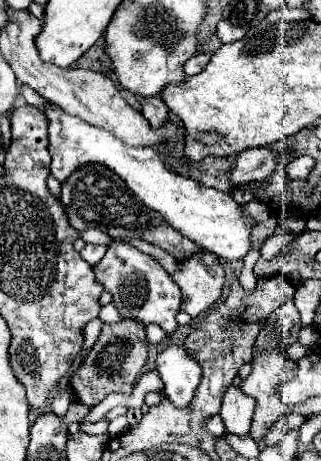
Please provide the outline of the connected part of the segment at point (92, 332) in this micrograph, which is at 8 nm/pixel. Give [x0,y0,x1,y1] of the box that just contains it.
[80,318,102,360]

